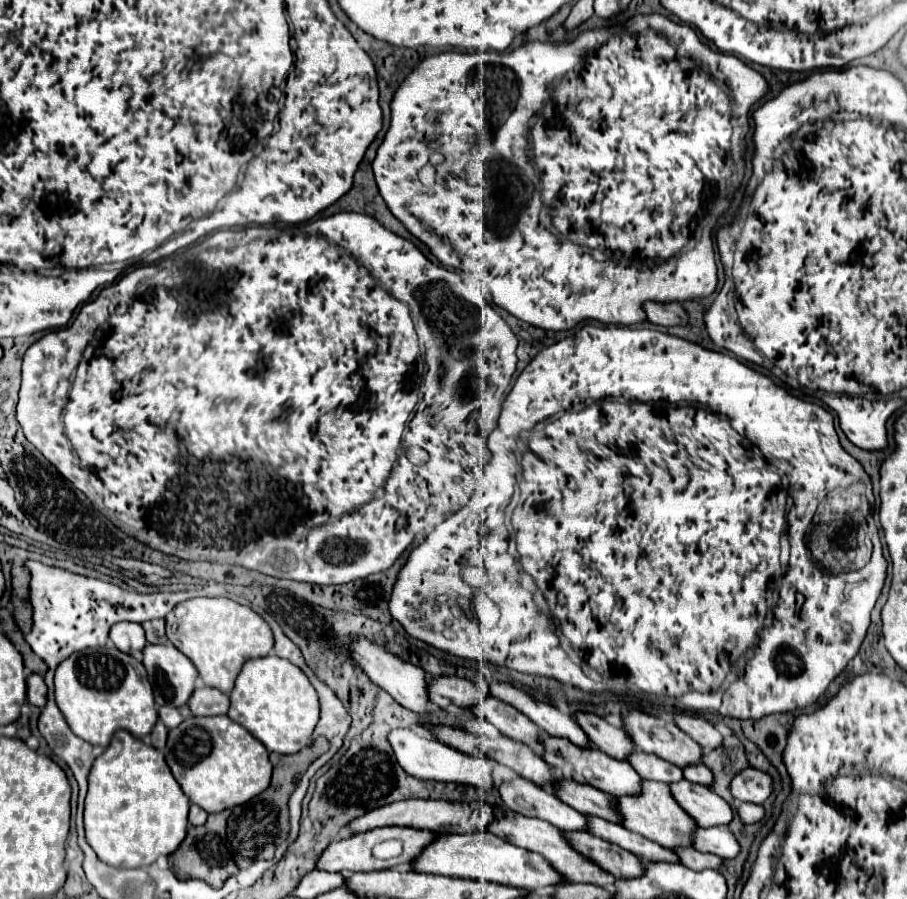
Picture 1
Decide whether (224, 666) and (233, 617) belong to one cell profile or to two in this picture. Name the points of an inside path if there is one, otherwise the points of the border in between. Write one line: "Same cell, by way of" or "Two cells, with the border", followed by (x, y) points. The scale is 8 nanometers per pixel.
Same cell, by way of (221, 640)

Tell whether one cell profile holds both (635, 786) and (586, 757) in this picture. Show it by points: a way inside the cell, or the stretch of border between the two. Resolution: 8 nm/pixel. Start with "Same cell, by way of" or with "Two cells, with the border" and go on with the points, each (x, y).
Same cell, by way of (610, 776)

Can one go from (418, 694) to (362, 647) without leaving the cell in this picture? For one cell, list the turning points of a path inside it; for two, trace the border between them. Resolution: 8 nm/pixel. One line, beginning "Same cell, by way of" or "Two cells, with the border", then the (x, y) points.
Same cell, by way of (391, 673)

